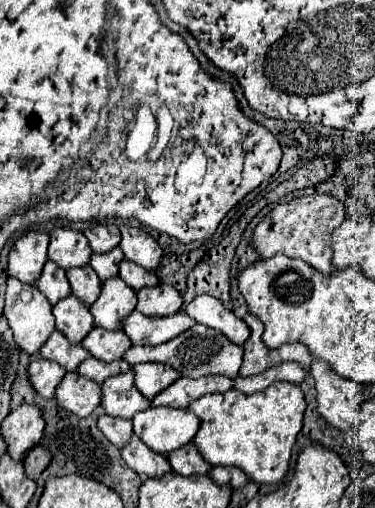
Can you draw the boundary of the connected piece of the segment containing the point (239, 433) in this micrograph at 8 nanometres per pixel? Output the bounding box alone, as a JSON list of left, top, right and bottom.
[189,382,305,486]

